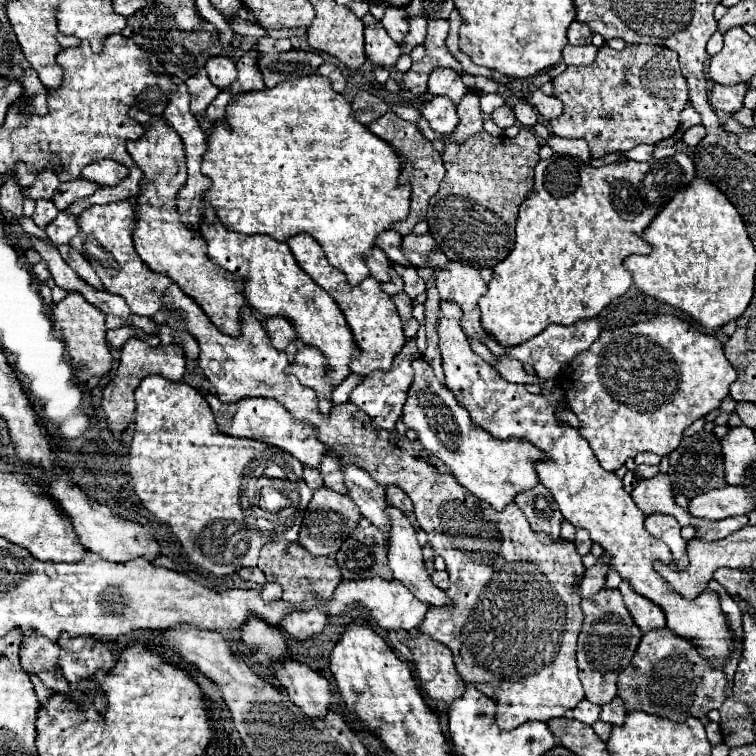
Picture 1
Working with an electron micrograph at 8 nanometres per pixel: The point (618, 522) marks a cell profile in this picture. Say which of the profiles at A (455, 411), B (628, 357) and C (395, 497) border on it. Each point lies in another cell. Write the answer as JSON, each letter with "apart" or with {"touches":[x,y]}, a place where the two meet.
{"A":{"touches":[494,435]},"B":{"touches":[594,453]},"C":"apart"}

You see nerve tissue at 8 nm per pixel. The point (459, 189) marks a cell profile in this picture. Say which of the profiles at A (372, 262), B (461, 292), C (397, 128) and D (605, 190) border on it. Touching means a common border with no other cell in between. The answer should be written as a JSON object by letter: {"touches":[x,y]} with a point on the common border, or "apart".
{"A":"apart","B":{"touches":[465,264]},"C":{"touches":[438,187]},"D":{"touches":[517,215]}}

